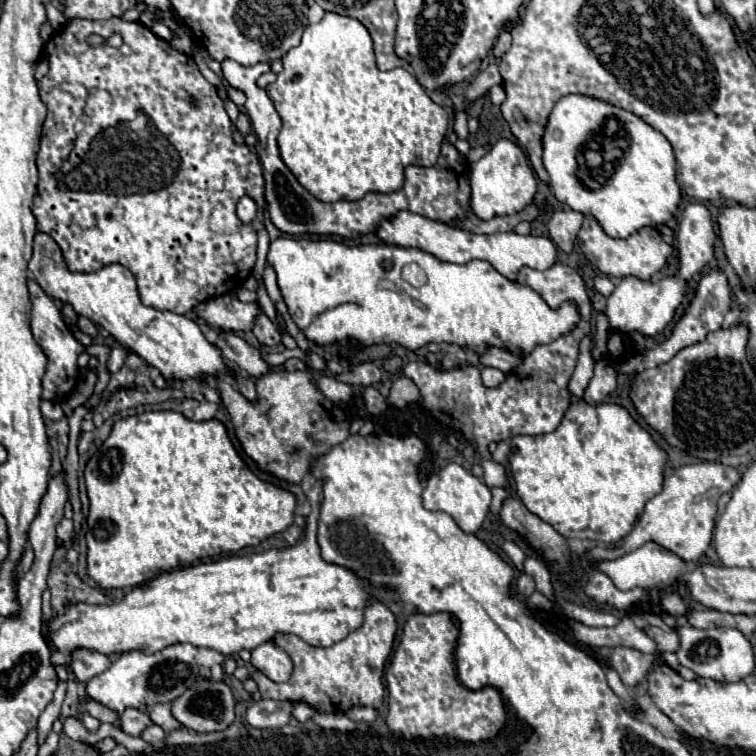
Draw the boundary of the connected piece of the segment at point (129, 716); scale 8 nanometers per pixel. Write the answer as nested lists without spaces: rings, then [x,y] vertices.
[[[126,708],[120,714],[120,728],[130,736],[140,736],[140,732],[150,724],[152,724],[152,720],[144,712],[140,712],[136,708]]]

